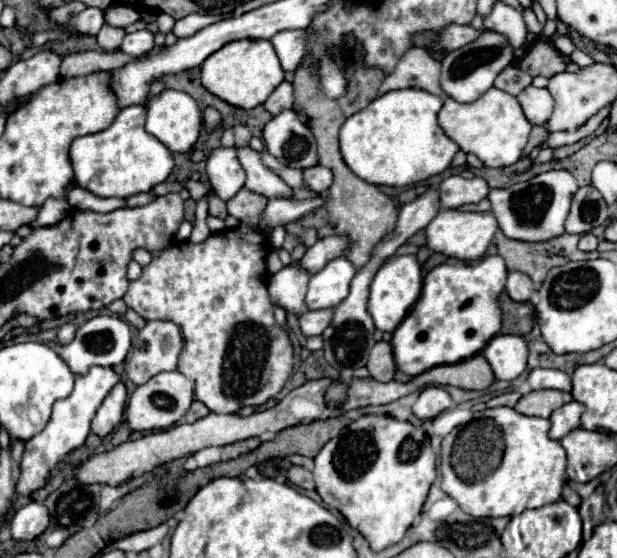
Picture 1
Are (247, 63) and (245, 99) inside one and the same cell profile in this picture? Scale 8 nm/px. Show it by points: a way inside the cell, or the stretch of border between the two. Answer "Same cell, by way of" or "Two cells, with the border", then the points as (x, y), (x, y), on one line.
Same cell, by way of (242, 81)

